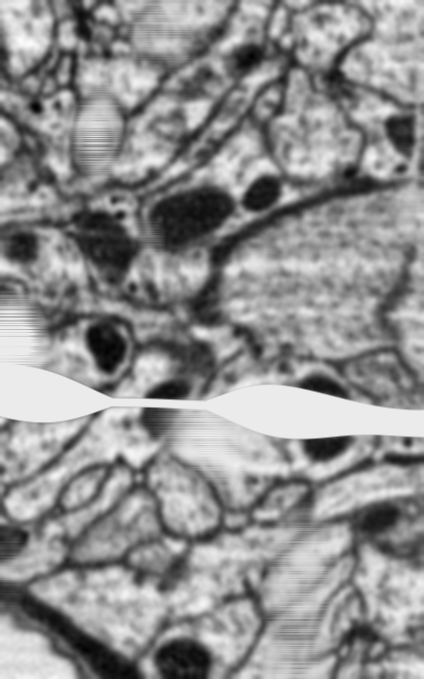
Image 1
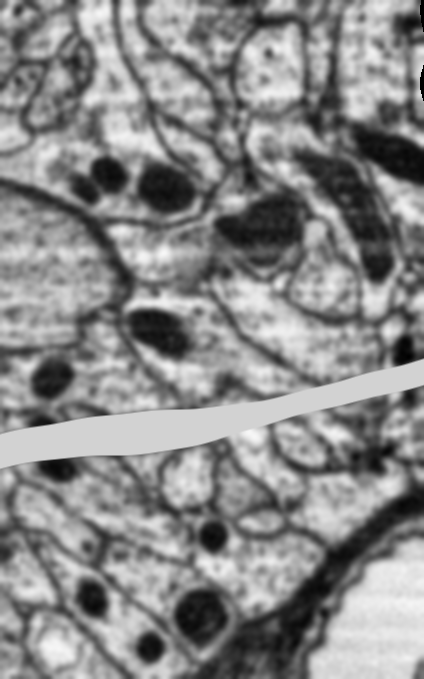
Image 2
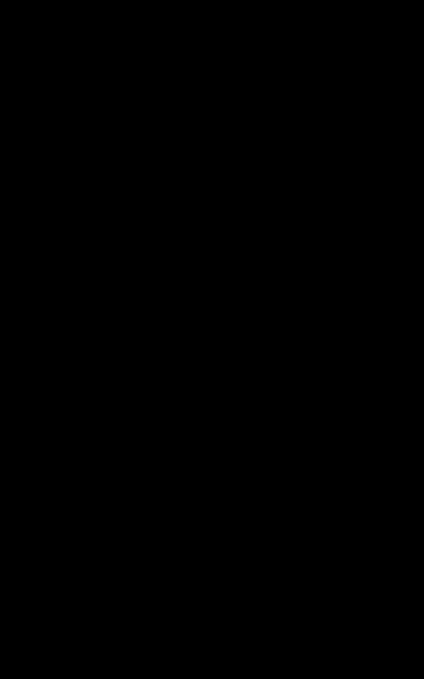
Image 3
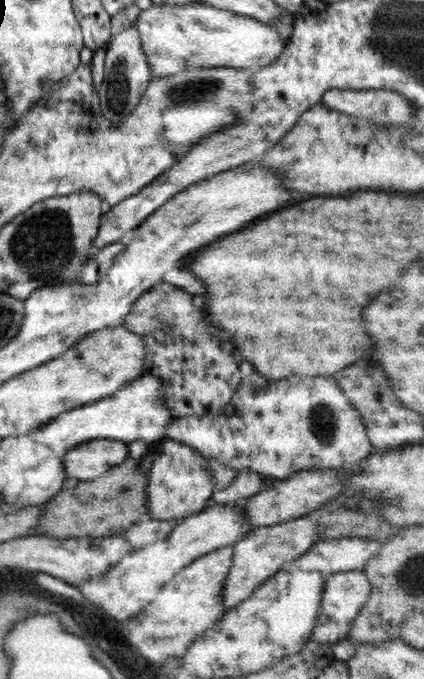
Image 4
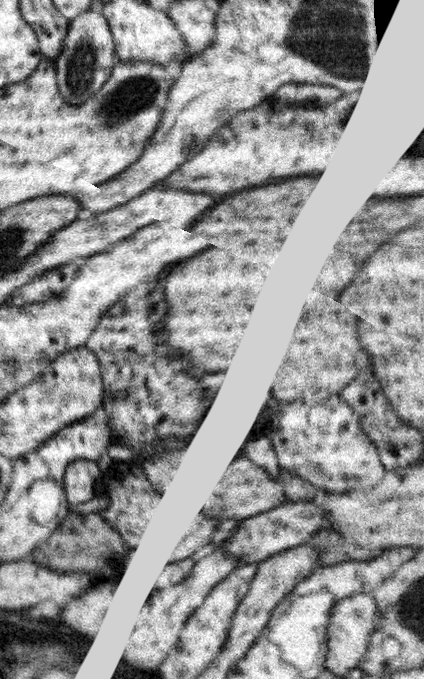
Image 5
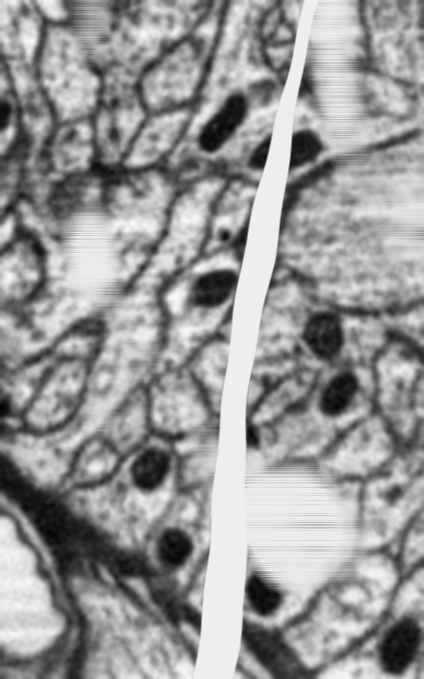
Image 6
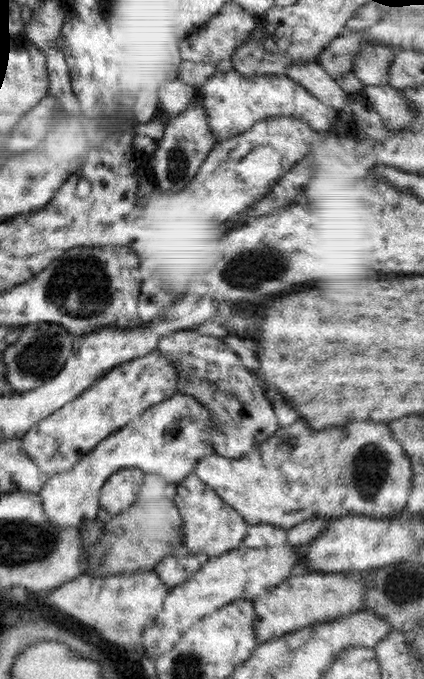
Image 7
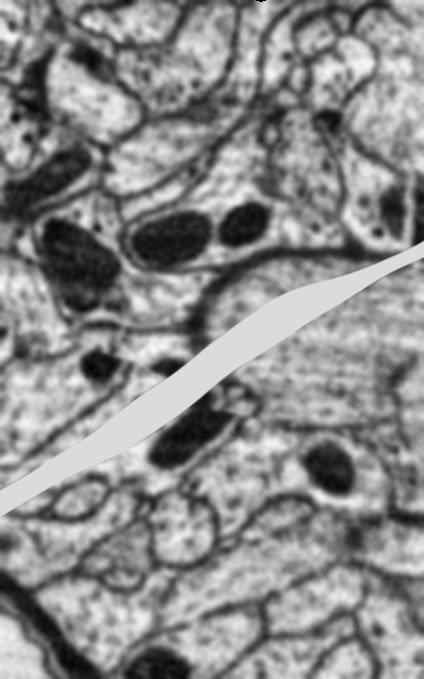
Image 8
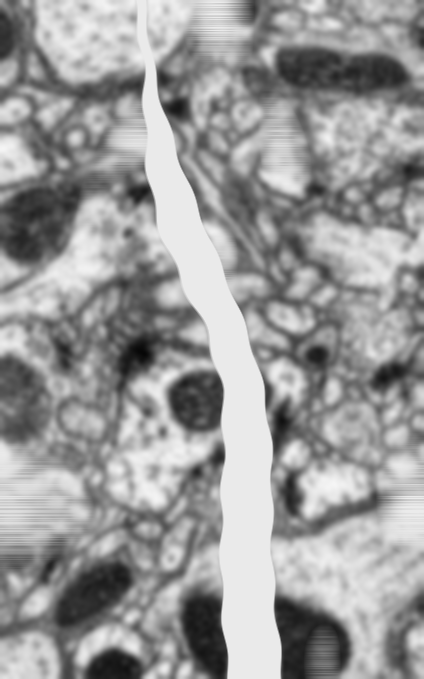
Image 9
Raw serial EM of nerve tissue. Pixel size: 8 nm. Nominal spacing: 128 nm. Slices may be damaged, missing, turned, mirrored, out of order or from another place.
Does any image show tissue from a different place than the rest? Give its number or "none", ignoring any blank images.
9

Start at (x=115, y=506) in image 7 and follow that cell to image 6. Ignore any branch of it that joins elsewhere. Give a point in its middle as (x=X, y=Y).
(x=62, y=390)

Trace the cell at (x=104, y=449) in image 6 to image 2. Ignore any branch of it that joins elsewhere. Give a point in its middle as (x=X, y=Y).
(x=266, y=521)

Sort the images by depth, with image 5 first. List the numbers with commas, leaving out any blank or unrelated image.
5, 4, 7, 1, 8, 2, 6

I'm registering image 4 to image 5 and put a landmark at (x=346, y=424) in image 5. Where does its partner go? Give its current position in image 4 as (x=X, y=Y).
(x=328, y=406)

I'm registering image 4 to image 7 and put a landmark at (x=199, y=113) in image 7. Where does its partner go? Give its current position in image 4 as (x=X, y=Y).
(x=127, y=63)

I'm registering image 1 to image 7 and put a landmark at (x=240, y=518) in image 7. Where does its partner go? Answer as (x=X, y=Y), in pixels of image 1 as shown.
(x=207, y=493)

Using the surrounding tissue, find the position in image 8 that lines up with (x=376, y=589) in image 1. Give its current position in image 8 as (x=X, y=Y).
(x=380, y=665)

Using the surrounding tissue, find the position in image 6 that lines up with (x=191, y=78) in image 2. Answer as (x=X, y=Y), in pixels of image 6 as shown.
(x=151, y=63)

